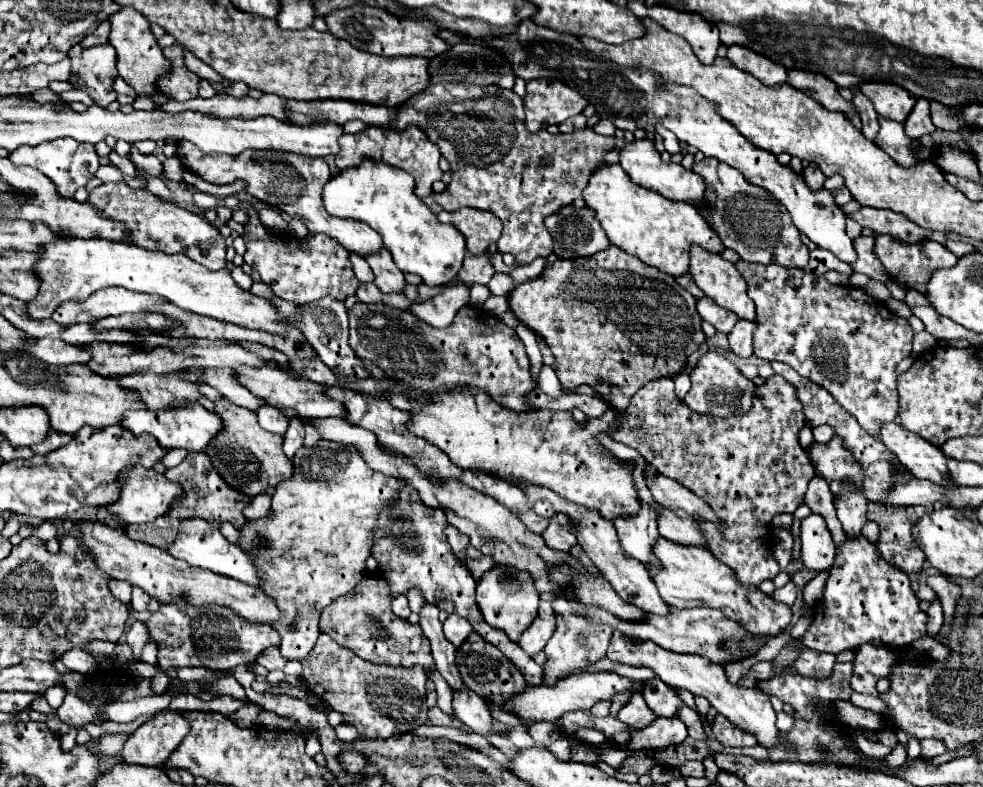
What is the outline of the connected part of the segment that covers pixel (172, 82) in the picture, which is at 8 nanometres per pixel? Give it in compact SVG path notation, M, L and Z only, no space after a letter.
M171 45L163 49L163 55L171 61L171 71L169 75L163 75L163 79L157 83L157 91L169 99L179 99L179 101L195 99L201 77L185 67L183 47Z

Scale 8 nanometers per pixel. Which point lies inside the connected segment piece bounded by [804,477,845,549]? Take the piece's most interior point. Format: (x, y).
(818, 497)

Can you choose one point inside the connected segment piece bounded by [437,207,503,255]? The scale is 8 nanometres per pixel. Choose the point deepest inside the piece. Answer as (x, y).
(481, 229)

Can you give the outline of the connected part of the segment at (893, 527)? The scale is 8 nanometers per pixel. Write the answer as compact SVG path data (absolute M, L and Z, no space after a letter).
M869 503L869 519L877 521L879 527L881 527L881 535L879 535L879 551L881 551L881 557L899 567L901 571L905 571L907 575L913 575L913 573L919 573L923 563L925 563L925 555L921 553L919 545L915 543L915 539L911 537L911 529L915 527L915 523L929 511L929 507L925 505L911 505L911 507L899 507L899 509L891 509L891 507L885 507L881 503Z

